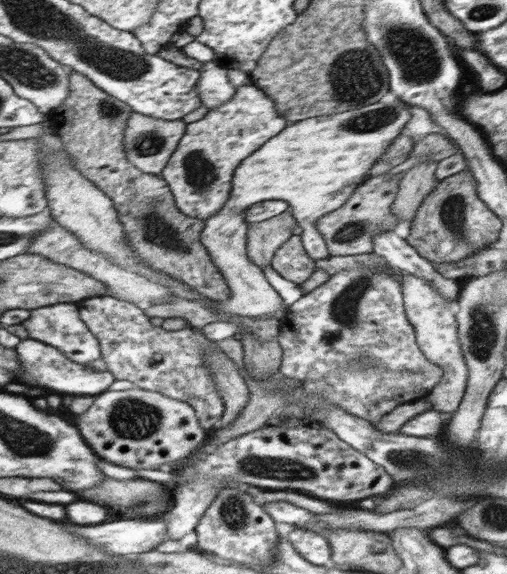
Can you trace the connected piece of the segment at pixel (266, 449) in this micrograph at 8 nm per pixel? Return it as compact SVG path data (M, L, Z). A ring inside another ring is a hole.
M272 421L258 430L243 434L220 445L220 448L210 456L198 457L194 466L188 467L189 481L176 484L175 502L172 510L163 515L166 522L166 539L177 541L188 533L196 530L203 515L208 510L208 504L216 500L216 495L224 488L226 478L243 482L247 486L258 486L262 489L299 491L313 495L325 501L336 500L342 505L353 505L368 497L386 497L396 488L394 479L383 466L369 459L363 451L356 450L352 445L344 442L335 431L323 427L316 421Z

